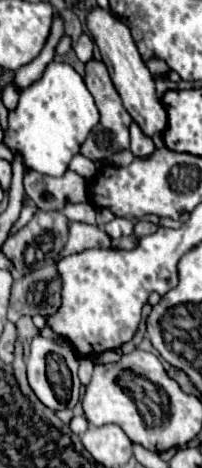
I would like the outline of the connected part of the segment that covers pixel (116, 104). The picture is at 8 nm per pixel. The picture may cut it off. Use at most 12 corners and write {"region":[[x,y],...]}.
{"region":[[103,62],[85,64],[101,122],[81,154],[105,160],[129,148],[131,116]]}

